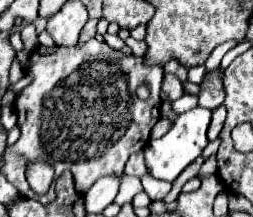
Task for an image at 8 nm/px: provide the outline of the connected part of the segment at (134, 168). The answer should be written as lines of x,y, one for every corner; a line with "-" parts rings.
135,152
135,154
127,160
123,172
125,172
127,176
137,176
137,178
143,178
145,174
149,174
147,168
145,168
145,156
143,156
143,152

